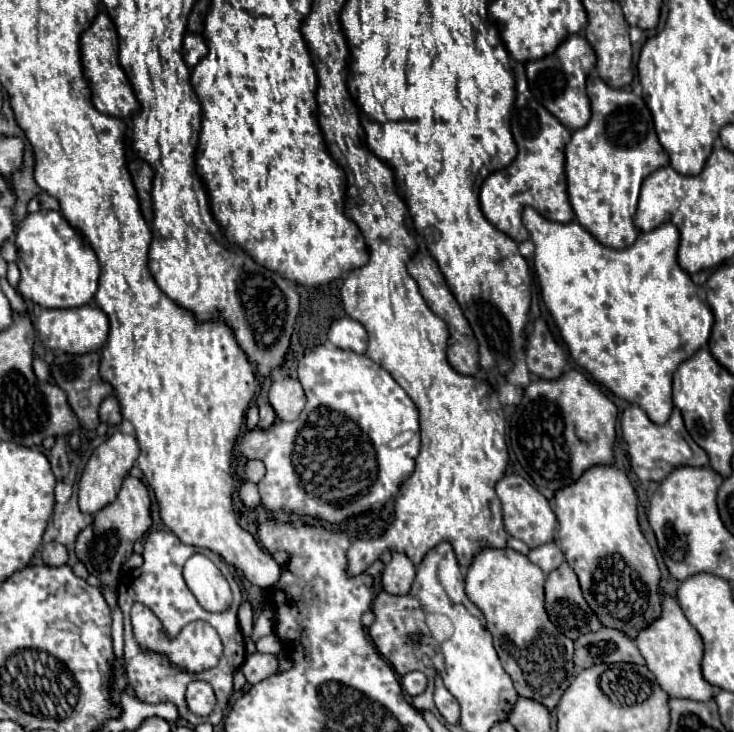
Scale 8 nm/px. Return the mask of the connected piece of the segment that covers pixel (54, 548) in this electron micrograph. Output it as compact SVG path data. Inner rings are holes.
M51 541L51 543L45 543L45 545L43 545L41 557L43 557L43 563L45 563L45 565L61 567L61 565L67 563L67 549L65 549L65 545Z

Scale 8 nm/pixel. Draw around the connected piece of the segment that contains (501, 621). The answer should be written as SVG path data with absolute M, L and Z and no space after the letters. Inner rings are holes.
M511 547L481 549L465 573L467 597L483 611L503 669L513 679L517 693L553 709L575 677L571 661L573 641L559 633L559 629L549 621L543 585L545 573L531 563L527 555L517 553Z

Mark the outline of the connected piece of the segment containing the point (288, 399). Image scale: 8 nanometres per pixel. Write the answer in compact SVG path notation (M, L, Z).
M285 377L271 383L269 389L269 403L273 405L275 413L283 421L293 421L305 407L305 393L297 379Z

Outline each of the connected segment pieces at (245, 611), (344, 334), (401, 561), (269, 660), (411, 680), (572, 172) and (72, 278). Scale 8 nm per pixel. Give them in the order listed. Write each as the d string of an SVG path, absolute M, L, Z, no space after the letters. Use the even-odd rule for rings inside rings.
M249 601L241 603L239 607L239 625L244 637L250 637L253 630L254 614L253 607Z
M343 317L343 319L335 321L331 325L327 337L335 347L345 349L345 351L363 355L367 349L367 331L359 321L351 319L351 317Z
M395 551L391 563L385 565L381 573L381 585L391 595L407 595L411 589L411 583L415 579L415 565L405 553Z
M253 653L245 659L241 671L245 675L245 679L255 685L267 677L271 677L273 673L277 673L277 667L279 667L279 661L275 655L271 653Z
M413 671L413 673L407 673L407 675L401 677L401 685L403 685L403 689L405 689L411 697L415 697L415 695L419 695L419 693L425 691L425 687L427 687L427 677L425 677L421 671Z
M595 71L587 77L587 95L591 101L591 121L583 129L573 131L571 141L565 147L569 201L577 221L599 243L613 249L625 249L637 239L637 229L633 225L635 191L639 191L641 181L647 175L669 165L669 157L657 139L651 111L639 95L609 87ZM635 171L637 177L641 177L637 187L633 185Z
M37 211L23 219L21 229L15 237L17 265L21 271L21 281L17 291L41 307L81 307L91 303L101 267L93 249L85 243L83 235L67 223L59 211ZM63 219L63 235L61 235Z

